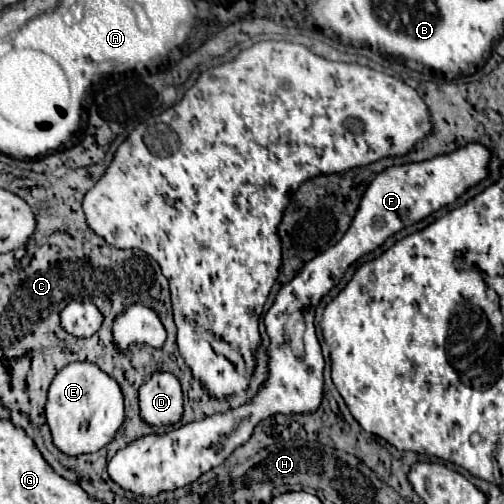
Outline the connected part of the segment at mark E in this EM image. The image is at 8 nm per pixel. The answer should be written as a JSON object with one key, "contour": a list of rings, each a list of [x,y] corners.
{"contour":[[[71,362],[53,378],[47,404],[47,424],[51,428],[53,444],[67,456],[89,454],[105,448],[125,420],[125,404],[119,384],[91,362]]]}

